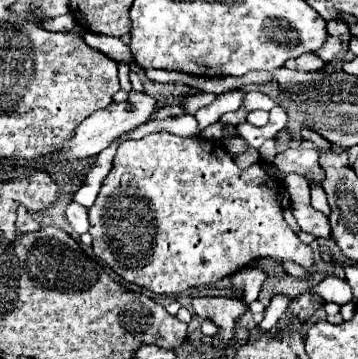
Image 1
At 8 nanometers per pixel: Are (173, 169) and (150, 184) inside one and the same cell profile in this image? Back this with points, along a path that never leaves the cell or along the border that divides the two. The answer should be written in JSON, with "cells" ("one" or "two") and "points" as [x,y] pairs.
{"cells":"one","points":[[165,185]]}

